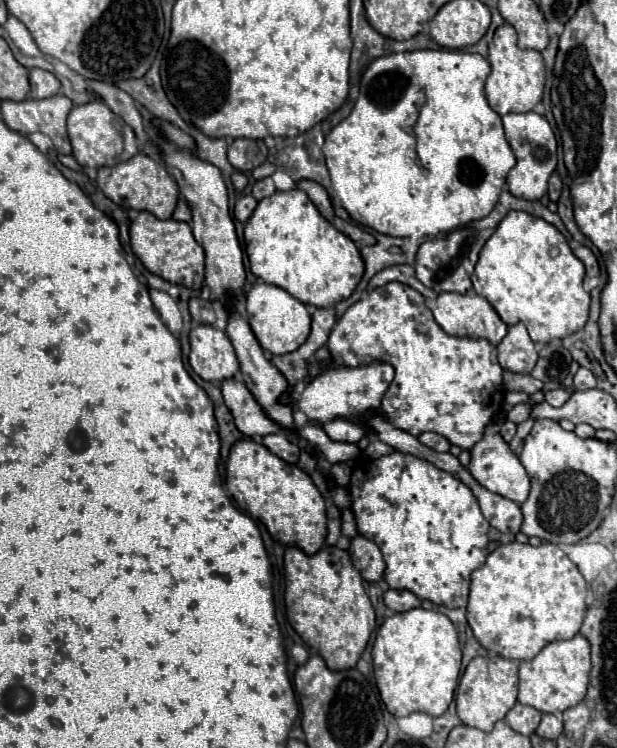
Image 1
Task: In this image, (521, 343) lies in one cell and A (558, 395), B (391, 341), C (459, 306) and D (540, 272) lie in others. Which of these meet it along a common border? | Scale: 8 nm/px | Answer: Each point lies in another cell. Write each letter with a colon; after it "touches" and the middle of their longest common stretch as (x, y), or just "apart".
A: apart
B: touches (497, 359)
C: touches (503, 337)
D: touches (526, 330)

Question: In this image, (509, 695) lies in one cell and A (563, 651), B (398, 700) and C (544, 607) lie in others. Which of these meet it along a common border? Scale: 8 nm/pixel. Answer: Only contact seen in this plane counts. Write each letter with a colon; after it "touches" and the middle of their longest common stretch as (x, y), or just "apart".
A: touches (518, 682)
B: touches (458, 683)
C: touches (504, 657)

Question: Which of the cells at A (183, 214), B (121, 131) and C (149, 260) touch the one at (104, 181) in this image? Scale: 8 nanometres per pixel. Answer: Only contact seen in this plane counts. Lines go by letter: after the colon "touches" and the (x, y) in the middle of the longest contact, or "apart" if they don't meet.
A: touches (175, 206)
B: touches (118, 163)
C: touches (155, 215)

